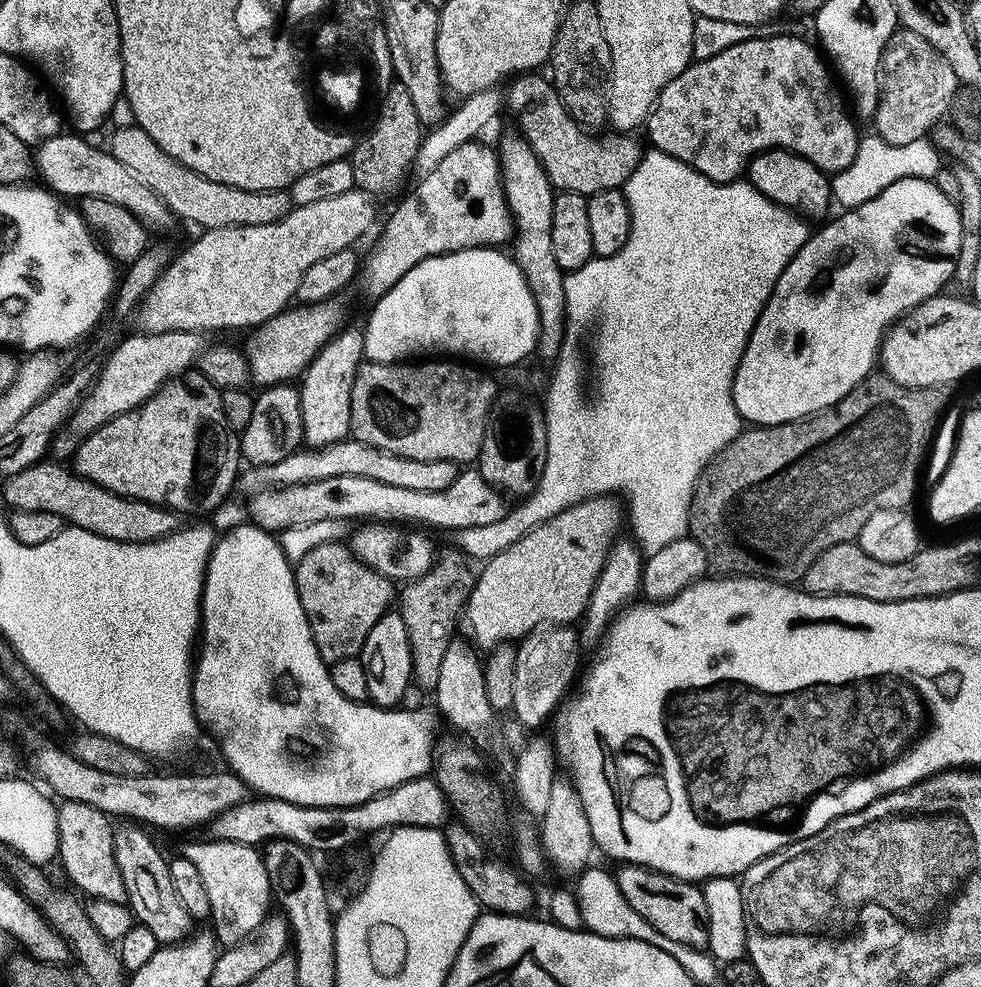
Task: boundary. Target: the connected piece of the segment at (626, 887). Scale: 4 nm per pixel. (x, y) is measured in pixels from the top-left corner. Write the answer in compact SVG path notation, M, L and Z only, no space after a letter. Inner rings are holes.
M640 864L619 865L614 875L618 882L618 890L622 890L622 898L654 926L666 934L673 942L682 942L682 946L690 946L701 950L708 947L708 911L704 889L699 883L691 880L679 880L676 876L667 876L665 872L655 872L652 868L644 868Z

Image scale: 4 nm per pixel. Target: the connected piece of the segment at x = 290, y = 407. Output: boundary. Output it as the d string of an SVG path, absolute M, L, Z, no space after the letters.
M295 383L269 384L259 389L256 401L248 412L248 421L244 424L244 433L239 433L240 454L256 468L265 468L274 462L282 462L294 454L304 444L302 430L302 402L300 390Z

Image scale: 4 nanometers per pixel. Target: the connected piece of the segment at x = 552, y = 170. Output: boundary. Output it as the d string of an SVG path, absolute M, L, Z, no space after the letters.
M520 74L506 88L506 108L520 119L523 135L544 167L552 187L562 192L573 192L589 197L600 191L623 189L634 174L638 162L644 157L642 146L632 134L612 134L605 140L595 140L595 135L581 128L572 115L564 109L556 87L547 75Z

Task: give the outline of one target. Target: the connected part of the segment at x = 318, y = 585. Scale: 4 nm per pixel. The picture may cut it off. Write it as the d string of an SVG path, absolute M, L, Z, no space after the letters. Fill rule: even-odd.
M317 542L306 558L295 561L294 571L298 598L320 657L329 665L342 658L359 657L374 622L393 607L393 581L366 566L344 542Z

